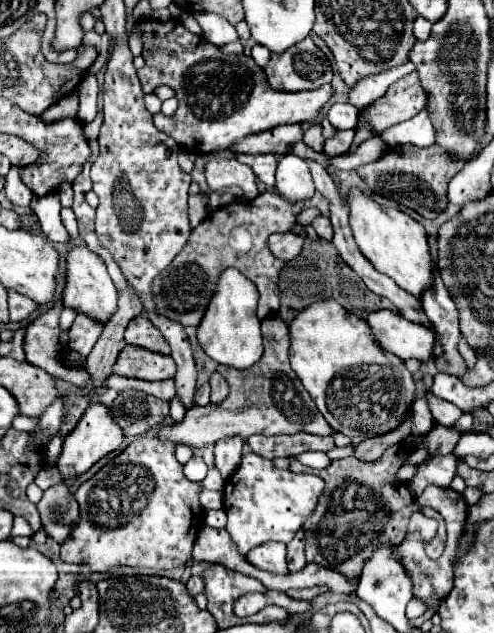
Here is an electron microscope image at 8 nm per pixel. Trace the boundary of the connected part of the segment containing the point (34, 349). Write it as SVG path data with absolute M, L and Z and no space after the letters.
M56 302L26 328L26 338L24 338L26 360L56 378L64 378L76 386L86 386L90 384L90 374L76 374L72 368L66 368L54 356L58 336L60 336L58 318L60 318L62 308L64 304Z

